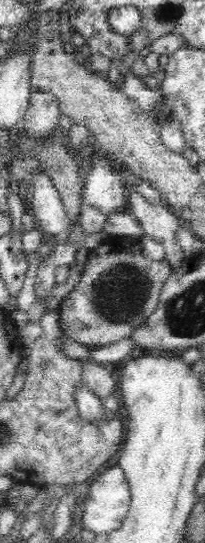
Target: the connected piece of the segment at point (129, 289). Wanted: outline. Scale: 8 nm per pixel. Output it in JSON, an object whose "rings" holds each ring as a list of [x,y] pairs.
{"rings":[[[136,237],[102,241],[84,265],[82,277],[74,291],[60,303],[60,327],[64,335],[76,343],[98,347],[118,343],[130,337],[158,307],[160,293],[172,275],[166,261],[150,261],[144,257]]]}

